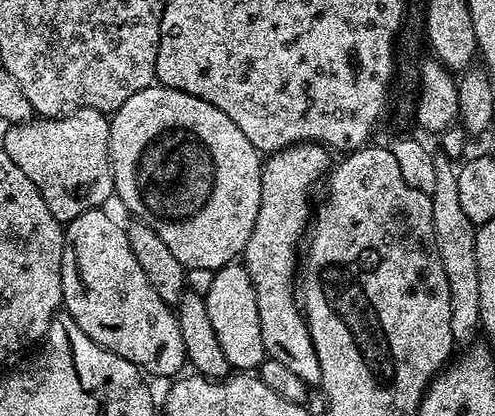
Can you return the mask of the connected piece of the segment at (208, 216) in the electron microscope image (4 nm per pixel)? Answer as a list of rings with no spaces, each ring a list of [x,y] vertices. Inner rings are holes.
[[[152,85],[141,89],[141,93],[133,93],[133,97],[125,101],[125,105],[115,110],[110,120],[109,145],[111,146],[111,172],[115,178],[115,195],[127,206],[131,217],[148,223],[157,233],[157,237],[161,237],[161,241],[169,245],[173,257],[177,257],[177,261],[181,261],[184,268],[196,267],[216,272],[225,264],[236,262],[243,254],[249,235],[253,233],[253,227],[257,225],[257,215],[261,209],[261,179],[265,159],[253,145],[253,141],[249,141],[249,137],[245,137],[245,133],[241,133],[241,129],[237,129],[237,125],[233,125],[233,121],[225,117],[225,113],[221,113],[221,109],[209,105],[209,101],[201,101],[201,97],[193,97],[184,91],[162,85]]]

